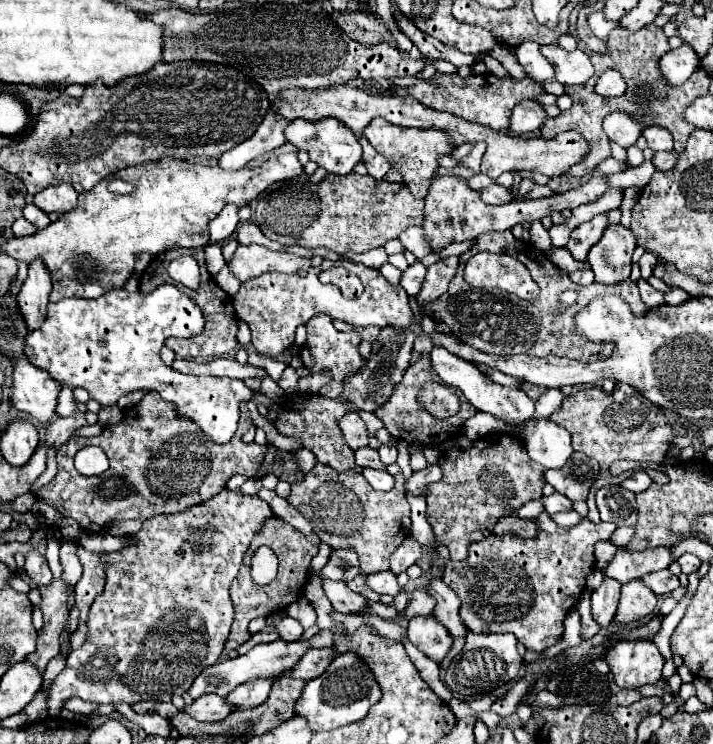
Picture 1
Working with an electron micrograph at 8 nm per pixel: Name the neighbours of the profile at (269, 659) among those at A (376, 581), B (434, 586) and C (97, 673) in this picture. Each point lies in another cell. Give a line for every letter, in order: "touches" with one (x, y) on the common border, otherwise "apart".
A: apart
B: apart
C: touches (202, 671)

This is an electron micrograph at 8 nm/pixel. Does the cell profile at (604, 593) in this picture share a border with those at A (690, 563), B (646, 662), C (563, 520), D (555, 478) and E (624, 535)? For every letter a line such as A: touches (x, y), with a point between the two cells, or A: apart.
A: apart
B: apart
C: apart
D: apart
E: apart

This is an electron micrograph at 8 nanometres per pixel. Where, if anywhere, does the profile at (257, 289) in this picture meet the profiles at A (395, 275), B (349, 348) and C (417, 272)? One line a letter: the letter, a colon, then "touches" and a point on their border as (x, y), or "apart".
A: touches (386, 279)
B: touches (319, 314)
C: touches (404, 289)

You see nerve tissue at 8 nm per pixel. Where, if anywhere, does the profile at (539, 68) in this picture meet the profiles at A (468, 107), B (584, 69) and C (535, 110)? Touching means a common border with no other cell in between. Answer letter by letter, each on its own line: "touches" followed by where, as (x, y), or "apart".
A: touches (534, 80)
B: touches (548, 61)
C: apart

